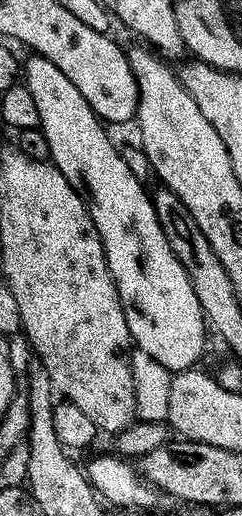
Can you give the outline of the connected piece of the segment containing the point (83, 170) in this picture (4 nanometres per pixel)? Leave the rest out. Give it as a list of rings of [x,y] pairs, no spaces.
[[[33,53],[29,57],[25,57],[22,62],[22,82],[27,86],[30,96],[34,96],[34,104],[38,104],[39,130],[45,134],[49,145],[49,159],[88,203],[94,228],[104,245],[104,255],[112,279],[116,281],[116,290],[120,293],[128,333],[135,349],[154,356],[154,360],[158,360],[158,364],[165,366],[169,372],[193,369],[199,363],[196,361],[204,354],[204,309],[202,304],[198,304],[198,296],[194,296],[194,284],[190,284],[178,256],[174,256],[162,232],[162,224],[158,224],[151,193],[145,183],[130,172],[118,150],[110,144],[105,123],[95,114],[81,92],[78,92],[73,81],[57,65],[40,54]]]

